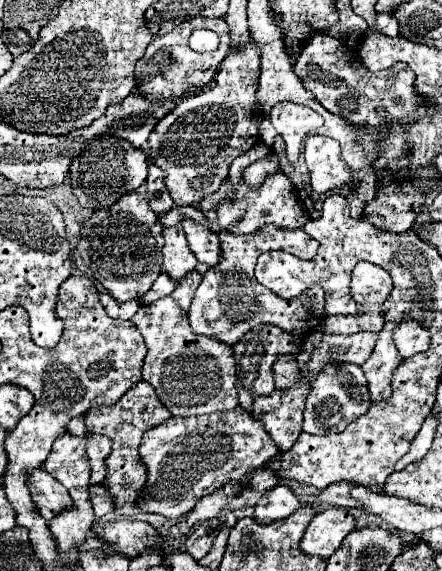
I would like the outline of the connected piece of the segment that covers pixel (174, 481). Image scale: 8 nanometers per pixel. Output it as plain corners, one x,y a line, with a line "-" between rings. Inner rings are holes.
240,406
228,412
214,412
204,416
172,416
168,422
148,430
140,444
140,456
148,468
148,488
144,490
144,504
140,504
140,508
144,512
156,512
166,518
180,518
194,508
200,496
206,496
208,492
222,488
226,482
242,480
246,472
260,468
278,453
278,446
272,444
262,424
252,414
244,412
244,408

